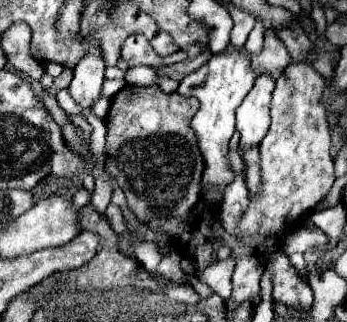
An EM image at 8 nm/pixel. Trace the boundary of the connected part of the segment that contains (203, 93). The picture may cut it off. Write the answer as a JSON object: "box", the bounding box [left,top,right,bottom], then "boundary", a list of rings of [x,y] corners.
{"box":[177,49,255,189],"boundary":[[[227,49],[223,53],[213,54],[205,65],[189,73],[177,89],[179,93],[189,93],[197,97],[201,103],[199,111],[191,121],[191,127],[197,133],[199,149],[205,159],[203,185],[213,183],[225,189],[227,181],[231,181],[233,177],[233,171],[229,171],[227,167],[227,151],[229,151],[229,139],[235,131],[235,109],[251,91],[253,83],[255,83],[255,73],[249,65],[249,53],[245,49]]]}

